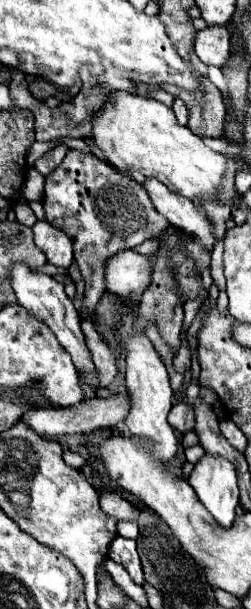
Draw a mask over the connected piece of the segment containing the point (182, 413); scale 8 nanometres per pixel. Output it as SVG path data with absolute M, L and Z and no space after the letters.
M177 402L171 412L169 412L169 424L179 430L181 434L193 430L195 426L195 416L193 416L193 408L189 402Z

